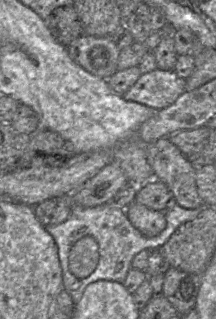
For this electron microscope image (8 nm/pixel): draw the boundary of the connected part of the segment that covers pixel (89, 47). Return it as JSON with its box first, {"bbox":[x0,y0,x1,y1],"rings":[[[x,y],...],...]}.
{"bbox":[67,34,120,80],"rings":[[[82,34],[67,51],[75,63],[94,76],[107,80],[118,71],[120,49],[112,37]]]}

